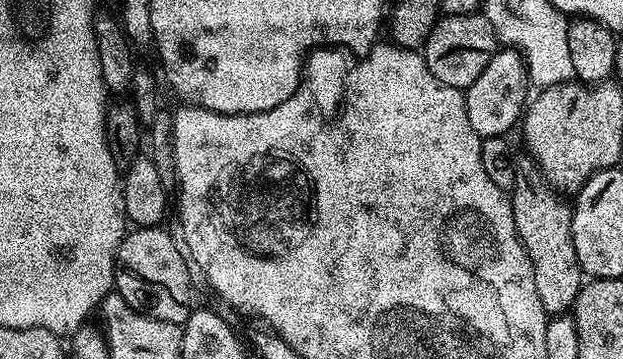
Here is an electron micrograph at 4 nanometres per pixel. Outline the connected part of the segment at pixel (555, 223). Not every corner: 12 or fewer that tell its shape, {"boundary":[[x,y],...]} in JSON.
{"boundary":[[538,171],[510,191],[514,227],[549,315],[586,277],[572,210]]}

